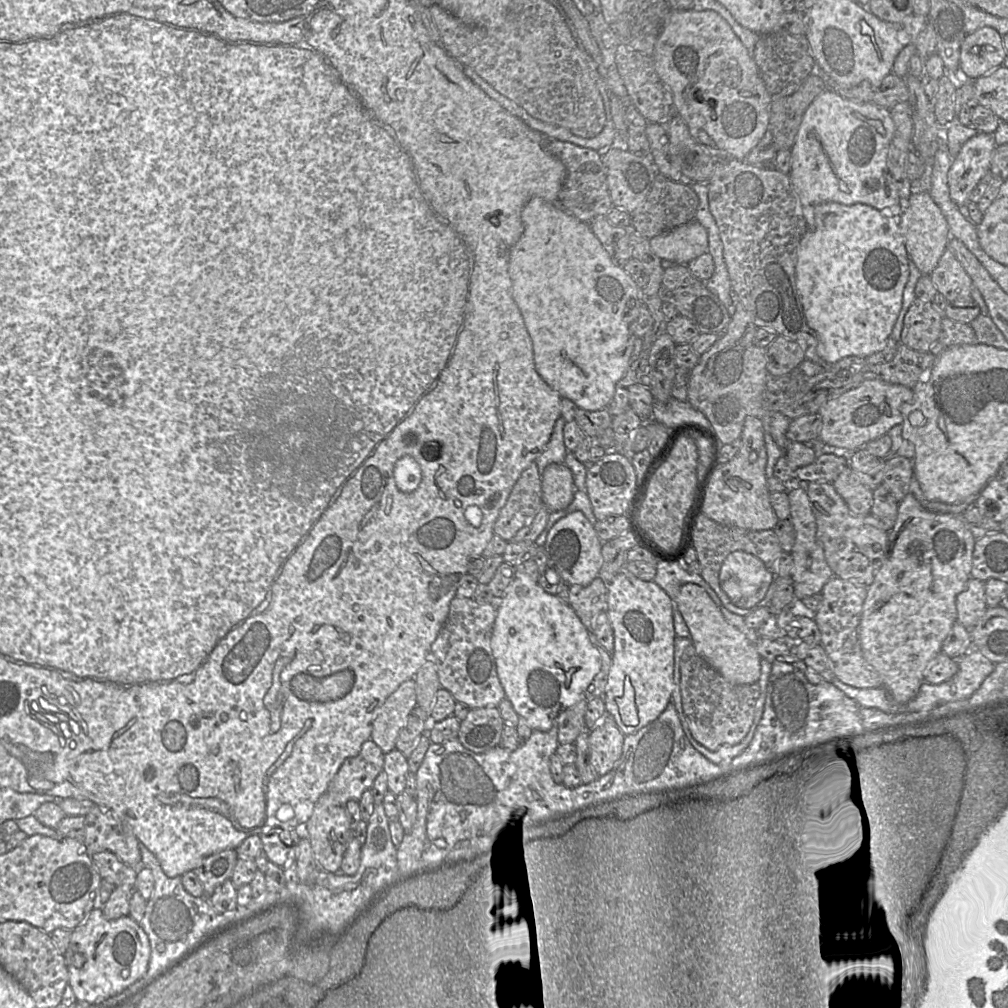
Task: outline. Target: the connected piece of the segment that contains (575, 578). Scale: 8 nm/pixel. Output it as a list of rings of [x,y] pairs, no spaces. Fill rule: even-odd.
[[[581,511],[571,512],[549,530],[544,544],[547,566],[555,570],[565,584],[587,586],[599,576],[603,563],[602,544],[586,516]]]

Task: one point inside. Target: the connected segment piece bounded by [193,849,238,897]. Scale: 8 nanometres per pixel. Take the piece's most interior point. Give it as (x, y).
(215, 869)

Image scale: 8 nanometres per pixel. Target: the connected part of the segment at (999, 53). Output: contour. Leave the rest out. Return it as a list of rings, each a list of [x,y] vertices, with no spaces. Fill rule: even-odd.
[[[992,27],[966,35],[960,48],[962,77],[975,80],[1003,65],[1006,51],[1003,36]]]

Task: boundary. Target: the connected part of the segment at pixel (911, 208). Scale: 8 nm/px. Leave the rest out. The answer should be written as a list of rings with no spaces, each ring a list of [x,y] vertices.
[[[929,192],[910,195],[907,206],[899,217],[899,224],[909,259],[915,263],[922,275],[930,275],[947,249],[951,236],[947,220]]]

